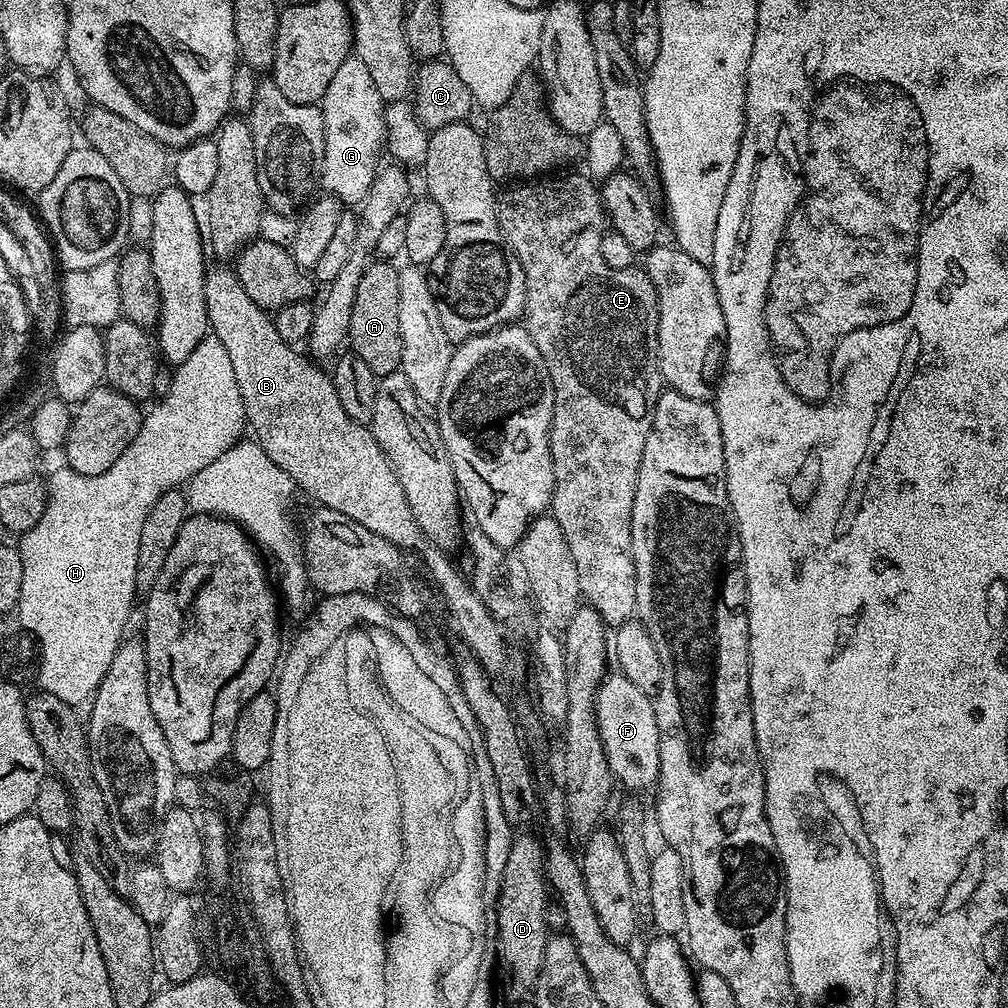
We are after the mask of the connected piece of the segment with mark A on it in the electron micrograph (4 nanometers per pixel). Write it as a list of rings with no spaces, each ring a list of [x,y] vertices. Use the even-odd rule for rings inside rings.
[[[374,260],[358,282],[358,295],[354,298],[354,310],[350,314],[350,330],[347,343],[352,344],[351,355],[362,358],[377,378],[400,371],[402,362],[402,334],[398,330],[398,272],[388,260]]]

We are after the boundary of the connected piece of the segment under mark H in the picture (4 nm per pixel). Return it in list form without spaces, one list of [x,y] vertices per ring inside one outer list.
[[[211,334],[205,336],[202,342],[198,342],[198,346],[194,346],[194,350],[190,352],[190,358],[186,358],[186,362],[175,365],[173,372],[176,373],[173,374],[172,381],[168,384],[168,393],[149,412],[147,409],[143,413],[140,429],[134,442],[130,442],[130,446],[126,446],[126,450],[122,450],[122,454],[118,454],[118,462],[114,462],[114,466],[110,466],[110,470],[93,476],[78,474],[73,468],[61,466],[52,477],[47,477],[48,501],[44,507],[42,518],[37,520],[36,525],[28,532],[19,537],[18,547],[22,558],[22,594],[20,595],[18,617],[20,616],[20,624],[24,627],[21,629],[27,635],[36,637],[36,643],[40,646],[38,684],[43,691],[54,694],[54,698],[62,698],[62,702],[73,706],[87,705],[95,696],[121,640],[125,639],[124,627],[127,626],[128,619],[132,616],[132,603],[138,599],[136,591],[138,538],[142,538],[142,522],[146,522],[146,514],[150,514],[150,506],[154,506],[154,502],[158,502],[158,498],[162,498],[164,492],[171,492],[187,485],[192,476],[198,474],[198,470],[203,470],[206,466],[210,466],[210,462],[214,462],[214,458],[226,454],[226,450],[230,450],[230,446],[237,444],[246,432],[242,394],[238,390],[238,381],[234,378],[234,365],[230,362],[230,354],[226,354],[226,346],[222,346],[222,342],[218,342],[216,336]]]

